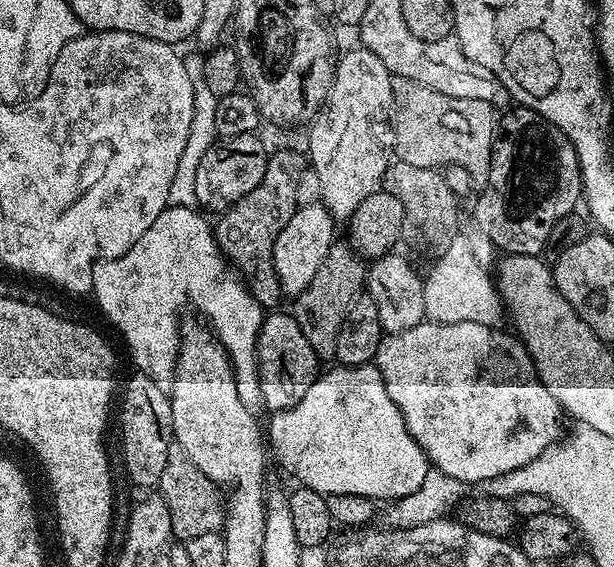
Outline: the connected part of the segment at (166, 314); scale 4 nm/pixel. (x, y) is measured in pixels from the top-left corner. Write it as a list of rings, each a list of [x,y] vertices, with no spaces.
[[[169,206],[162,210],[162,214],[158,214],[158,218],[154,218],[153,224],[150,225],[150,230],[146,230],[146,234],[142,234],[142,238],[138,238],[138,242],[134,242],[134,246],[130,246],[130,250],[126,250],[126,254],[122,254],[113,260],[102,260],[99,264],[95,265],[92,270],[92,291],[91,295],[96,296],[96,304],[104,311],[104,316],[113,324],[114,327],[120,331],[120,336],[124,339],[124,344],[128,347],[128,352],[132,355],[131,362],[137,369],[145,372],[155,384],[161,386],[171,385],[172,380],[176,376],[176,355],[180,353],[180,325],[182,317],[180,311],[187,306],[188,300],[192,304],[196,304],[196,308],[205,316],[203,319],[210,325],[211,331],[214,333],[217,340],[223,344],[224,349],[228,352],[228,357],[232,360],[232,371],[236,373],[236,385],[238,386],[238,394],[242,398],[242,402],[254,414],[259,413],[262,408],[262,390],[259,388],[259,370],[257,368],[256,360],[256,343],[259,338],[259,330],[263,326],[264,317],[266,315],[265,309],[261,308],[250,294],[248,285],[244,283],[239,272],[228,263],[228,259],[220,252],[220,247],[216,245],[216,234],[211,223],[207,224],[202,217],[201,213],[193,208],[178,208]]]

